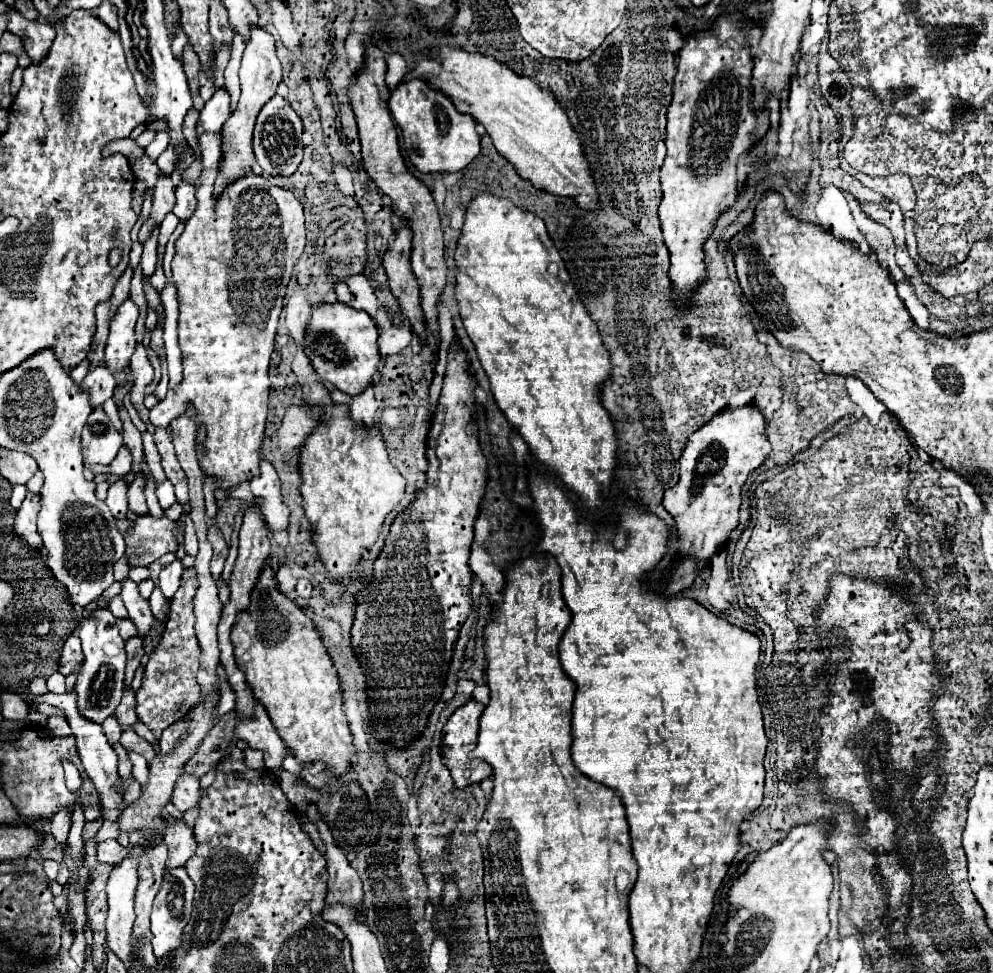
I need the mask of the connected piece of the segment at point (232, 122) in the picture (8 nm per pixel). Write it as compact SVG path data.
M254 26L250 42L248 42L248 46L244 50L242 66L240 66L240 88L242 88L240 102L238 102L236 112L222 126L222 164L220 164L220 174L216 178L216 184L214 184L216 198L232 182L236 182L244 174L252 172L252 164L254 164L252 130L254 130L254 122L256 122L256 116L262 110L262 106L276 94L276 88L278 88L280 80L282 80L282 66L280 66L280 62L276 58L274 38L266 30Z

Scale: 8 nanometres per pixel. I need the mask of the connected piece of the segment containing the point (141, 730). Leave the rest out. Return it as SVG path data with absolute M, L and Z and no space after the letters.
M138 720L136 724L134 725L134 731L142 738L144 738L146 741L148 741L154 748L155 752L158 754L160 751L159 743L156 740L153 733L148 729L148 727Z

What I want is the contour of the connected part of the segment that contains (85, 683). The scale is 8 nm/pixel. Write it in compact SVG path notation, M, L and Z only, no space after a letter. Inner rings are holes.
M96 608L94 618L82 620L80 632L82 650L84 650L84 664L76 680L76 694L78 694L78 710L84 714L84 718L102 724L110 714L114 714L116 706L122 698L122 682L124 682L124 666L126 666L126 652L124 652L124 640L118 634L116 618L110 610Z

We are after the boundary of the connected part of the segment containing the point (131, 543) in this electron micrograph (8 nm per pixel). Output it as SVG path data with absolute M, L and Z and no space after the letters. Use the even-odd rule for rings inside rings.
M150 514L136 518L132 528L124 534L128 564L132 568L134 566L150 566L160 556L164 556L168 552L176 552L178 544L174 538L174 528L176 528L176 522L170 518L168 518L168 526L156 524L156 518ZM136 544L144 546L144 550L146 550L146 554L140 558L132 556L132 550Z

